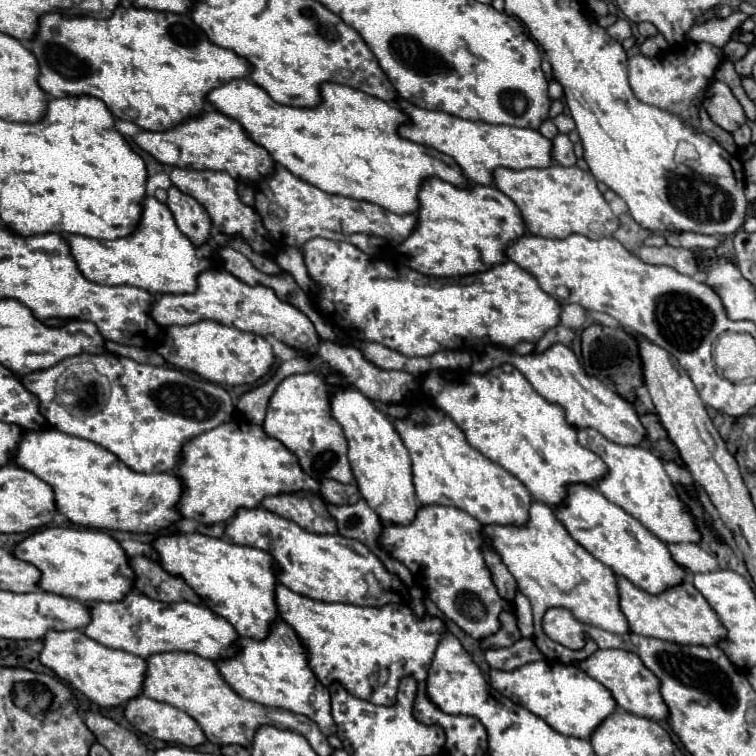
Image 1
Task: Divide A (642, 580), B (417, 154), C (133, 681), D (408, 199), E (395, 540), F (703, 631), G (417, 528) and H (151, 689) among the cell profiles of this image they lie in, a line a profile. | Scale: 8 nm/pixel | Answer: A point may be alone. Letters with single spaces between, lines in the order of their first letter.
A
B D
C
E G
F
H

